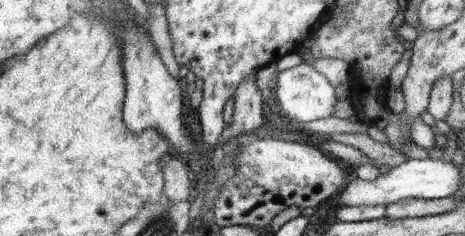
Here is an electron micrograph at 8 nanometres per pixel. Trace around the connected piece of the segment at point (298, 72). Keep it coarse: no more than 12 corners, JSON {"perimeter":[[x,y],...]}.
{"perimeter":[[308,63],[274,78],[274,103],[288,119],[334,114],[330,81]]}

